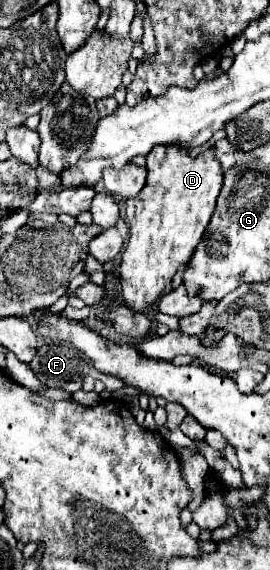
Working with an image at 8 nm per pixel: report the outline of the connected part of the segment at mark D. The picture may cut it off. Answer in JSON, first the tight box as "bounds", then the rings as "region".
{"bounds":[119,146,223,312],"region":[[[157,146],[147,154],[147,172],[145,188],[125,202],[129,242],[123,252],[119,278],[123,300],[133,312],[145,312],[155,304],[177,270],[189,266],[215,212],[215,200],[223,184],[223,170],[213,150],[191,158],[187,150]]]}

